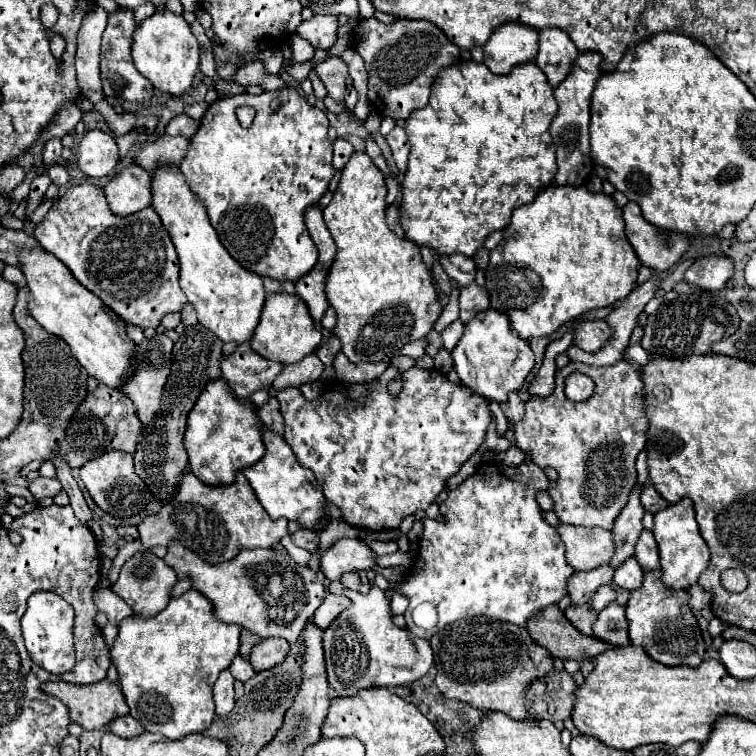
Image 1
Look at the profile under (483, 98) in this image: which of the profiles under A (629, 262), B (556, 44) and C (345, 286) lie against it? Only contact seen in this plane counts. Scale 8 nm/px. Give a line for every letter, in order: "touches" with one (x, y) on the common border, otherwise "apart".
A: touches (526, 203)
B: touches (543, 74)
C: touches (413, 242)

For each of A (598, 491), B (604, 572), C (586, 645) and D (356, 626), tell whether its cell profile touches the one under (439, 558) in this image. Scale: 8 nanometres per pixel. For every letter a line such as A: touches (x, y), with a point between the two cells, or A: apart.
A: touches (536, 464)
B: touches (566, 582)
C: touches (539, 611)
D: touches (417, 635)

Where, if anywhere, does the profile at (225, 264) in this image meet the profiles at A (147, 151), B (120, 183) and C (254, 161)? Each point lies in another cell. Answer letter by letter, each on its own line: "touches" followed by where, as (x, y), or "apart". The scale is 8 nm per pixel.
A: touches (163, 163)
B: touches (150, 188)
C: touches (214, 227)

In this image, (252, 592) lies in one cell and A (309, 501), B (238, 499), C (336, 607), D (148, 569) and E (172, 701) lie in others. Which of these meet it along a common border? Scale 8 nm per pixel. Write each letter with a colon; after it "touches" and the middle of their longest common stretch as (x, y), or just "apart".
A: apart
B: touches (215, 562)
C: touches (318, 606)
D: touches (172, 569)
E: touches (213, 611)

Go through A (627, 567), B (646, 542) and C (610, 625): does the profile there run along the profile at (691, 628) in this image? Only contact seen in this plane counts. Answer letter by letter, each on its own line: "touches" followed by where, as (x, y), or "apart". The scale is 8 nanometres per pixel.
A: touches (640, 584)
B: touches (652, 570)
C: touches (627, 625)

